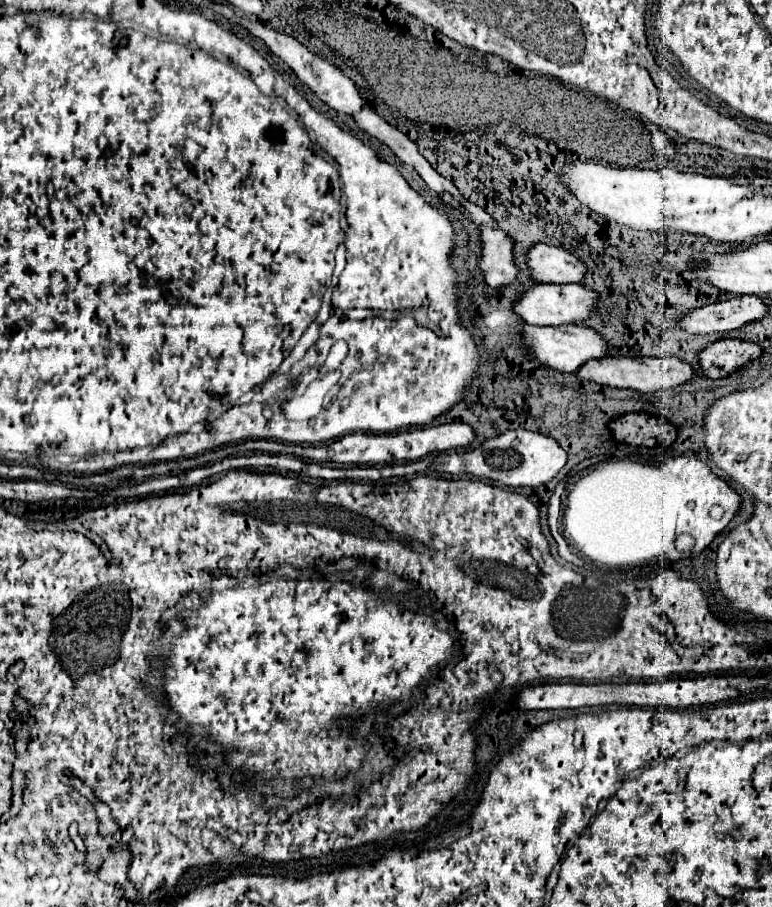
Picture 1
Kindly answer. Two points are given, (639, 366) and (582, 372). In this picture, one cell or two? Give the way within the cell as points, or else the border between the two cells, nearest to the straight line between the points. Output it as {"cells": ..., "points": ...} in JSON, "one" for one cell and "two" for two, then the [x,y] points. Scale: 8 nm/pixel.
{"cells":"one","points":[[611,369]]}

